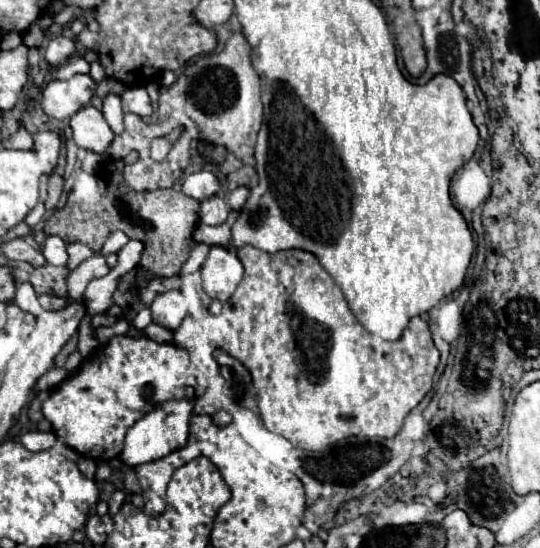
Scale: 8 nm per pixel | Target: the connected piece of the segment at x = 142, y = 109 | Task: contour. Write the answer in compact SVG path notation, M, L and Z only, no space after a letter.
M142 86L126 88L120 98L122 98L122 110L124 112L132 112L138 116L150 116L152 114L148 92Z

